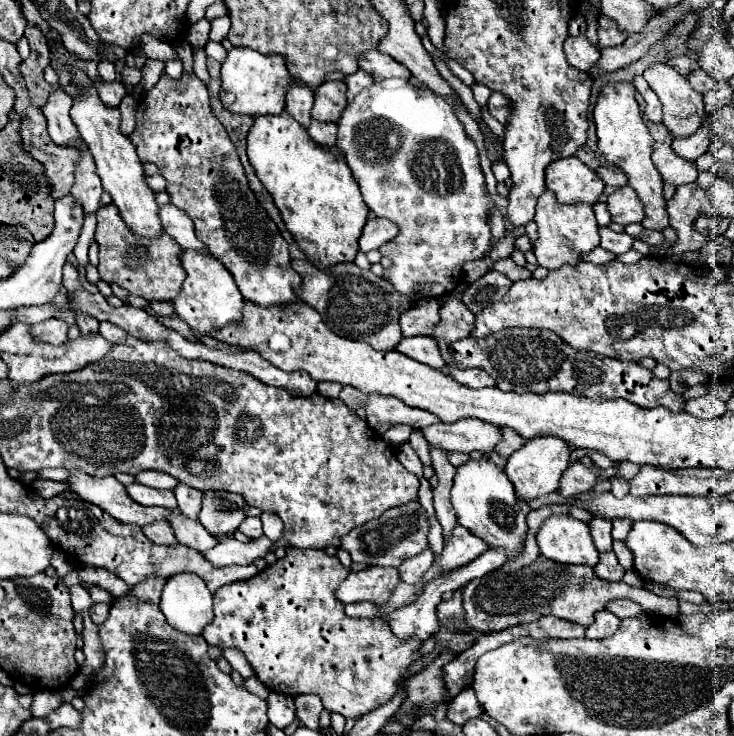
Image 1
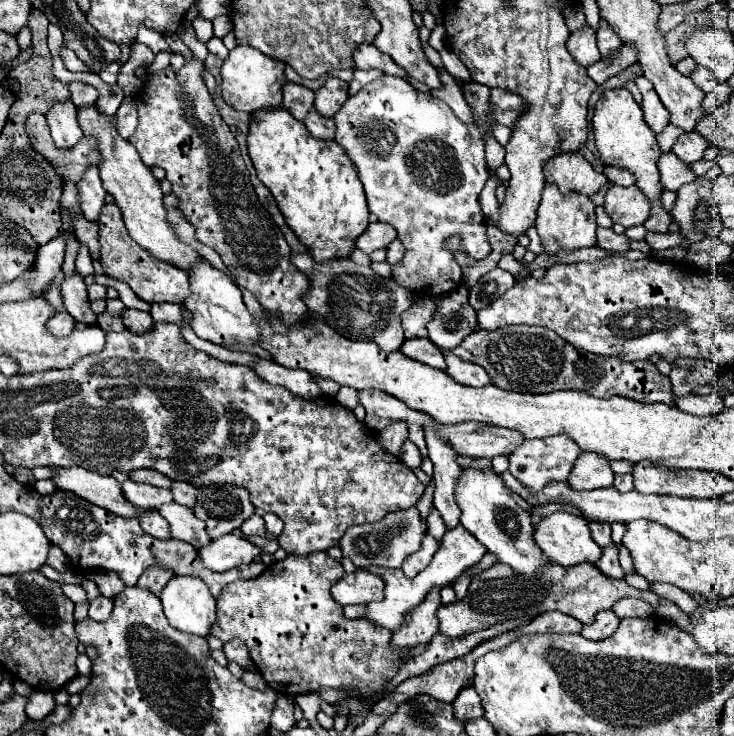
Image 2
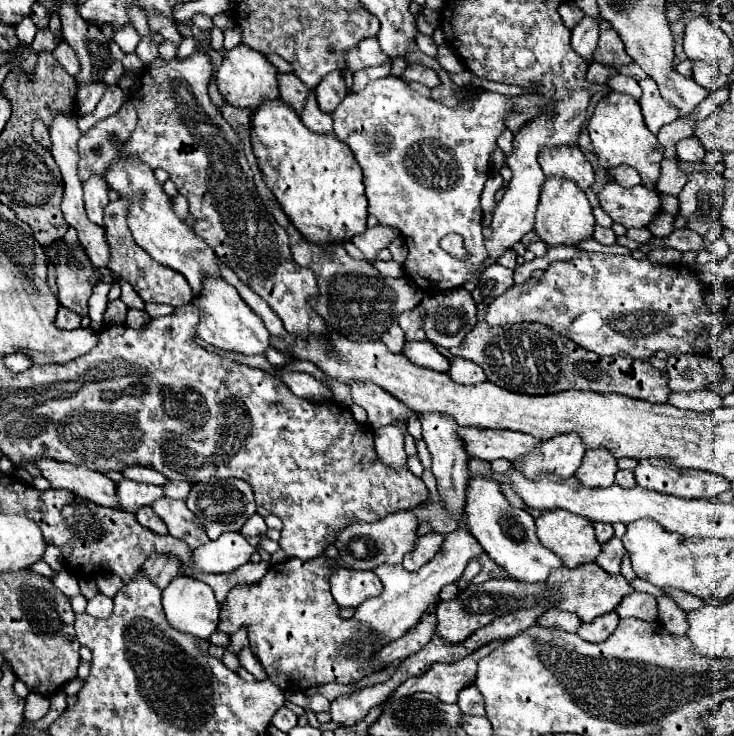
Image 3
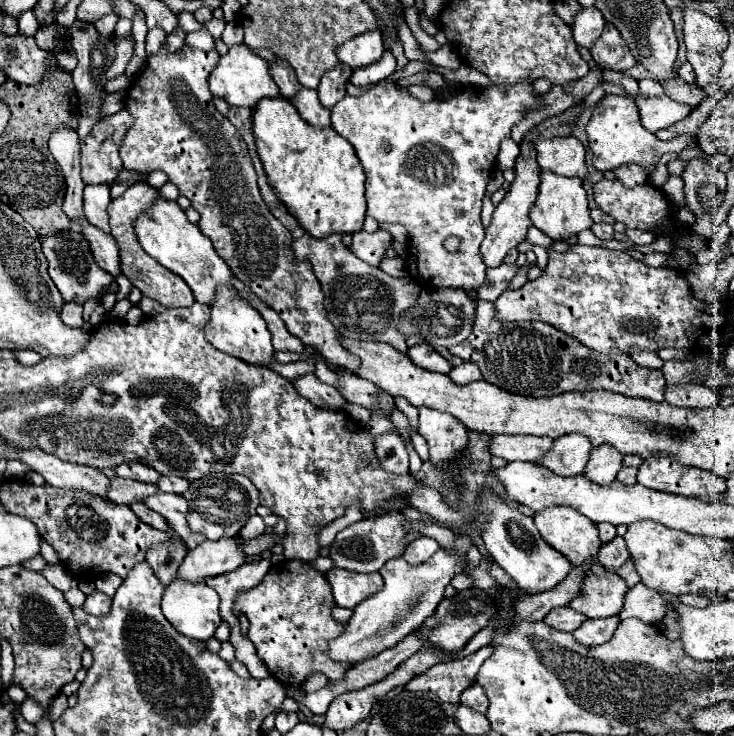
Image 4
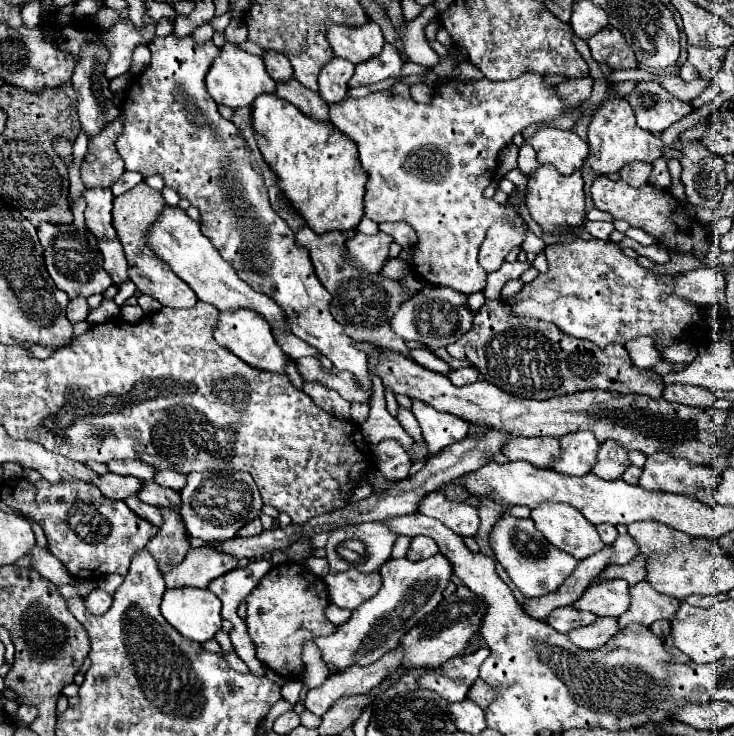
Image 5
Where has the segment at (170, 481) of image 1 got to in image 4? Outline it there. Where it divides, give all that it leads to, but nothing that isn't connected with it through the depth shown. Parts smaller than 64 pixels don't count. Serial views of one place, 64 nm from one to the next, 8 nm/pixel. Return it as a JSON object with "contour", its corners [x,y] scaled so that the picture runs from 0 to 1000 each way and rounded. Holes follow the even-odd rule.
{"contour":[[[163,630],[155,636],[155,641],[166,649],[180,649],[180,652],[191,652],[191,655],[207,655],[213,658],[213,652],[218,649],[218,644],[210,636],[202,636],[196,630]]]}

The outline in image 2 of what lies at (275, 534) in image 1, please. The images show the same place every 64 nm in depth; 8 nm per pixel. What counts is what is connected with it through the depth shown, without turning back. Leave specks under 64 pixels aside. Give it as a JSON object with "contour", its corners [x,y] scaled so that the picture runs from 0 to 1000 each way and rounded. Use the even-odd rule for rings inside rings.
{"contour":[[[364,697],[358,701],[358,705],[361,708],[364,724],[372,726],[379,730],[387,716],[386,708],[379,701],[371,697]]]}

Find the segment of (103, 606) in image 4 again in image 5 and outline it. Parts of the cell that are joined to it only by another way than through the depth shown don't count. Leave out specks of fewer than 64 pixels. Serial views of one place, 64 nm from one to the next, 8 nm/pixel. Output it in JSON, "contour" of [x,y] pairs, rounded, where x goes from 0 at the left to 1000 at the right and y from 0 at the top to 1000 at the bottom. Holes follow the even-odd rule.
{"contour":[[[128,802],[128,804],[123,804],[114,813],[114,818],[117,818],[120,832],[125,832],[125,834],[142,834],[153,823],[153,810],[147,804],[142,804],[142,802]]]}

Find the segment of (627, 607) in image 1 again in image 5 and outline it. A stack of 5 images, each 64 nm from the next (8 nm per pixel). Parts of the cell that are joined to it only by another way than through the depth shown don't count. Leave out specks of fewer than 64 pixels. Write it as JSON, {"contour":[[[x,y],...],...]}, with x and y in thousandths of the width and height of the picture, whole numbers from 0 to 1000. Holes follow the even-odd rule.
{"contour":[[[880,788],[861,796],[858,810],[861,810],[861,821],[858,821],[856,832],[850,832],[842,840],[842,856],[847,856],[856,848],[864,848],[864,845],[875,848],[875,851],[886,851],[888,845],[894,845],[899,840],[916,842],[926,826],[926,815],[894,804]]]}

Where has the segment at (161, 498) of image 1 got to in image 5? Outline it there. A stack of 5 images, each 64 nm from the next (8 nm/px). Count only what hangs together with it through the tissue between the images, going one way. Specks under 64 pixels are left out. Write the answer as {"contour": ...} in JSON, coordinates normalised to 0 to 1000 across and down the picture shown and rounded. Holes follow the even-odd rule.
{"contour":[[[153,641],[144,644],[134,644],[125,652],[128,660],[136,663],[136,668],[142,668],[142,674],[155,677],[155,679],[169,679],[180,671],[188,671],[188,666],[193,663],[191,652],[180,649],[180,647],[158,647]]]}

